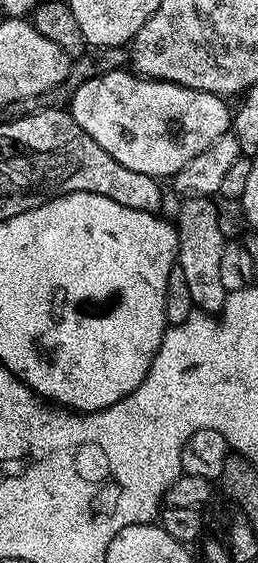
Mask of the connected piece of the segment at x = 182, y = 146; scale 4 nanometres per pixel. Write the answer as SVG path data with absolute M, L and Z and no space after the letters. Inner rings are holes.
M129 68L108 71L81 83L68 104L70 118L116 163L128 171L159 179L173 178L184 163L212 147L232 125L232 109L215 93L205 93L171 81L154 81Z

